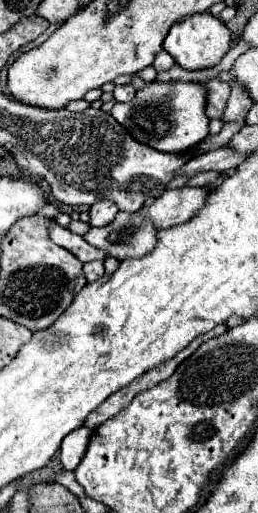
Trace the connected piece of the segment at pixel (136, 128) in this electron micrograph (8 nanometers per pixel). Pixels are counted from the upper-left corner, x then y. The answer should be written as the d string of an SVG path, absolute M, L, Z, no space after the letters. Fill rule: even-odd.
M153 81L137 91L137 95L127 103L115 103L111 109L111 115L143 145L159 149L163 153L183 153L191 147L195 147L199 141L203 141L209 135L209 117L205 115L207 109L207 89L203 83L191 83L191 81Z

